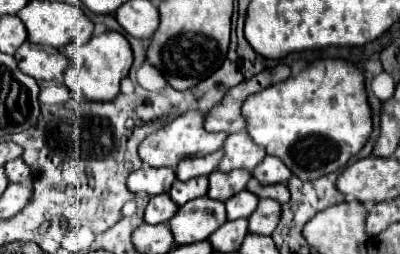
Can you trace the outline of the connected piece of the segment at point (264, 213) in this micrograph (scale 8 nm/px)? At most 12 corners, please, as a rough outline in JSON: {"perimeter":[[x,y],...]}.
{"perimeter":[[260,199],[248,217],[248,231],[270,235],[280,219],[280,203]]}

